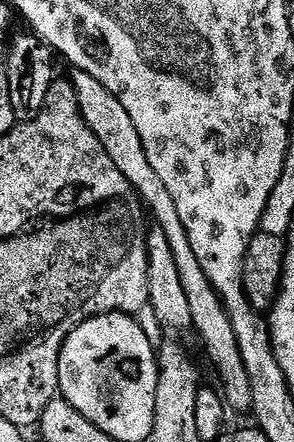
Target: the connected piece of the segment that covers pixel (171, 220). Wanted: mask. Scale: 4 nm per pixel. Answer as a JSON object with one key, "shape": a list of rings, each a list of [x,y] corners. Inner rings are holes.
{"shape":[[[76,73],[72,79],[73,88],[77,92],[80,112],[84,121],[99,138],[103,150],[115,162],[119,174],[127,178],[127,182],[141,197],[141,203],[147,209],[148,215],[157,219],[160,235],[164,236],[171,254],[175,258],[175,266],[179,270],[179,278],[183,286],[183,294],[187,298],[187,306],[191,310],[191,328],[197,331],[201,344],[205,347],[205,356],[213,363],[217,371],[217,380],[221,383],[221,392],[225,400],[237,412],[248,413],[252,406],[251,383],[247,369],[240,354],[238,339],[231,318],[225,309],[221,296],[213,288],[213,284],[203,274],[203,266],[199,266],[199,258],[195,258],[195,250],[191,250],[191,242],[187,238],[187,230],[179,218],[179,210],[175,210],[175,198],[163,186],[159,174],[155,174],[151,162],[147,162],[147,150],[143,150],[143,142],[139,138],[139,130],[128,117],[123,104],[101,83],[95,82],[90,75]]]}

